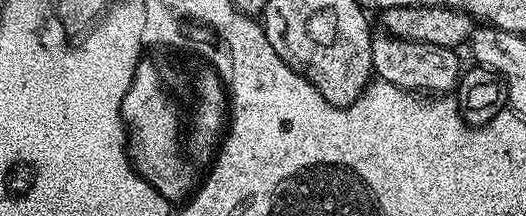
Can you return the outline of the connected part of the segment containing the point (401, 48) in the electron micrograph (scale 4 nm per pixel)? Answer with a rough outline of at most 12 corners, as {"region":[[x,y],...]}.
{"region":[[375,36],[377,80],[419,95],[457,86],[455,50]]}

